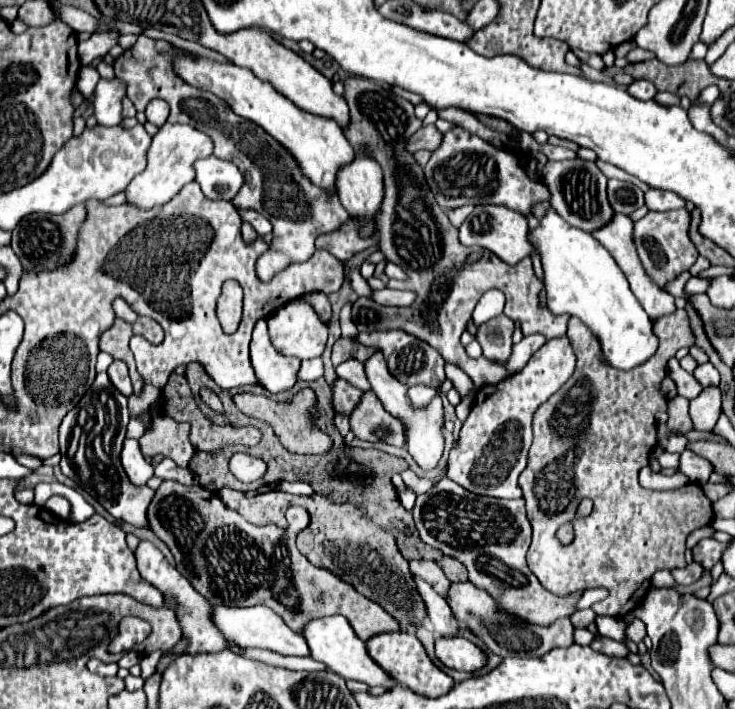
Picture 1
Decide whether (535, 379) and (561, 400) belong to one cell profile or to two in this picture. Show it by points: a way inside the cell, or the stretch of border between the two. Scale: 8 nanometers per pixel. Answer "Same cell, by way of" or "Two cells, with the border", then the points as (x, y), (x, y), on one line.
Two cells, with the border (533, 431), (531, 424), (535, 410), (542, 403), (545, 403), (556, 391), (559, 391), (562, 385), (574, 374), (576, 356), (568, 335)

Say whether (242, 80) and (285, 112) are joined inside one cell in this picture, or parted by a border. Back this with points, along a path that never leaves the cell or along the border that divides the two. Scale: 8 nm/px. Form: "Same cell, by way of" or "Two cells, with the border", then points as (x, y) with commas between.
Same cell, by way of (261, 97)

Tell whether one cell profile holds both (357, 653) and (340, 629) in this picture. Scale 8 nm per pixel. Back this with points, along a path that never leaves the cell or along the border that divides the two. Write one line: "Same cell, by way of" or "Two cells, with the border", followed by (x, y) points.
Same cell, by way of (350, 641)

